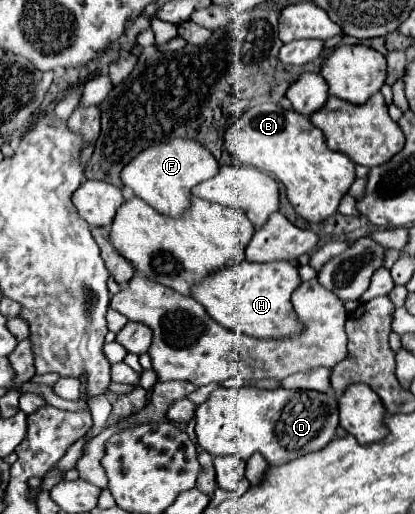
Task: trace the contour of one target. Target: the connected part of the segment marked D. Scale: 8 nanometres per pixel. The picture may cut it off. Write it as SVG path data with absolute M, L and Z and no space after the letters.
M216 388L204 404L196 408L196 436L198 444L212 456L234 454L248 460L254 452L260 452L270 466L280 466L298 456L322 450L336 432L338 426L338 402L332 394L320 394L312 390L258 390L258 388Z

